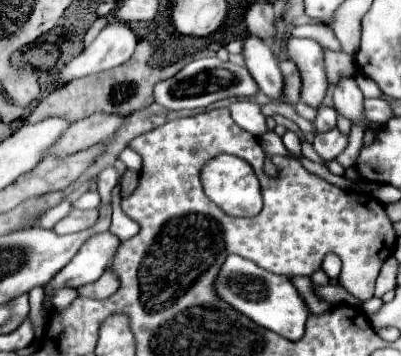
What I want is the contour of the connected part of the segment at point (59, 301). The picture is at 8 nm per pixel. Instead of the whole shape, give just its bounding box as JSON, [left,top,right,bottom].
[52,289,76,311]

